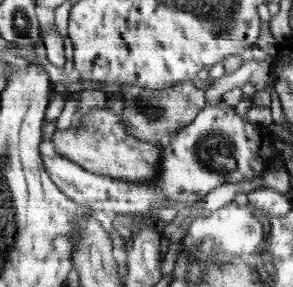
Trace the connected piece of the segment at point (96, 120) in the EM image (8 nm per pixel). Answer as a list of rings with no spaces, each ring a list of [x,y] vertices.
[[[93,108],[89,114],[81,118],[79,124],[71,124],[67,130],[55,130],[51,136],[53,150],[57,156],[67,158],[91,174],[99,176],[111,176],[115,180],[149,180],[159,170],[159,158],[161,158],[161,144],[147,144],[143,140],[135,140],[127,134],[123,120],[111,112]]]

